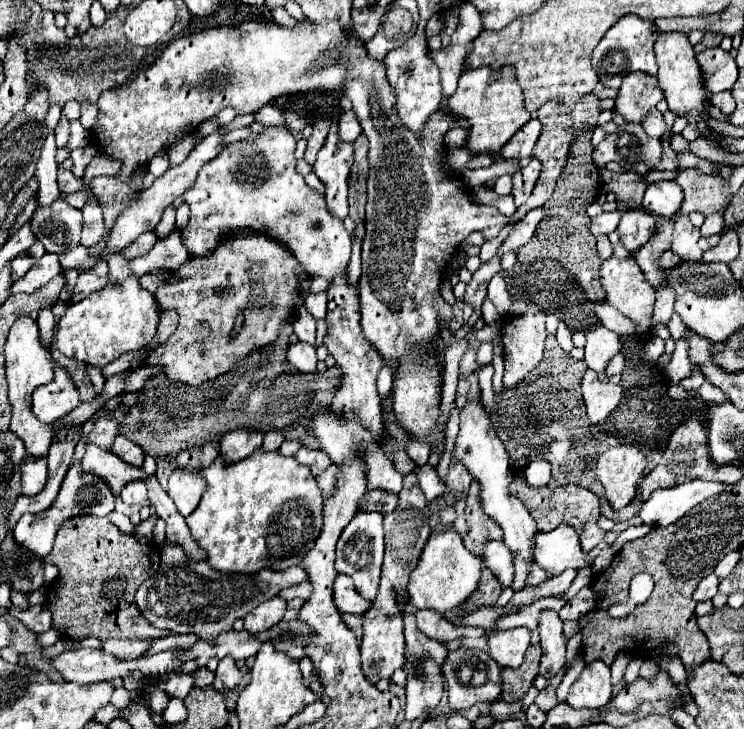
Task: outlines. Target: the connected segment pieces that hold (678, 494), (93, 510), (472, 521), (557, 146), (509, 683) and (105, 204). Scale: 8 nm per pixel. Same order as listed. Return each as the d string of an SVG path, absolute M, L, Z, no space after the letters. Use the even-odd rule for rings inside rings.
M686 481L682 485L670 489L656 489L648 501L644 501L638 519L652 527L672 525L680 517L684 517L694 505L706 501L708 497L716 497L726 489L720 481Z
M74 463L70 465L64 481L62 481L62 487L60 487L60 493L56 497L56 501L40 511L40 513L24 513L18 523L14 525L12 533L14 533L14 539L24 545L28 551L36 553L38 557L46 557L52 549L52 543L54 543L54 537L56 537L56 531L60 529L60 525L66 521L66 519L72 519L72 517L78 517L78 515L96 515L96 517L106 517L110 511L114 509L114 495L110 491L110 487L102 481L102 477L94 475L94 473L86 473L80 463Z
M476 481L470 487L470 493L466 497L466 521L470 525L468 535L464 535L464 545L468 551L472 551L476 557L484 559L484 551L482 545L486 541L496 541L502 539L502 529L496 521L492 521L490 517L486 517L480 509L480 501L478 501L478 487Z
M590 93L588 97L582 97L582 99L576 103L576 109L572 109L572 111L570 111L570 109L564 109L562 105L556 105L556 103L552 103L552 101L550 101L548 105L542 105L542 109L538 111L538 119L540 119L540 123L542 123L542 133L540 133L540 137L538 137L538 143L536 143L534 149L532 149L532 157L536 157L538 161L542 161L542 175L540 175L540 179L536 181L536 187L534 187L530 199L516 211L516 215L512 217L512 221L522 219L530 209L542 207L542 205L550 199L550 195L552 195L552 191L554 191L554 187L556 187L556 181L558 181L562 169L566 167L568 153L570 153L570 145L574 143L574 137L576 137L578 133L582 133L582 131L594 129L594 127L598 125L598 115L600 115L600 113L602 113L600 99L598 99L594 93Z
M530 645L526 655L524 655L524 663L518 669L508 669L502 667L500 675L502 675L502 693L500 693L500 701L520 701L526 691L530 689L534 677L538 675L538 665L540 665L540 657L542 651L538 645Z
M116 176L96 177L91 180L90 189L104 211L106 231L110 231L114 227L116 219L125 209L124 204L132 202L138 194L136 191L132 191L128 185L124 185L122 181L118 181Z

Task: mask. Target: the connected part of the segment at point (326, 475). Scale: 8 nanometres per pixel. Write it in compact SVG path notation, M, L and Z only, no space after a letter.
M332 465L332 467L328 467L318 479L318 485L320 485L320 489L324 491L324 497L330 497L330 493L332 493L332 489L334 489L334 483L336 483L336 465Z

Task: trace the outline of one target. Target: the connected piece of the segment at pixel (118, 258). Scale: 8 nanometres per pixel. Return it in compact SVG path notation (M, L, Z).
M106 253L104 261L108 261L110 267L108 285L84 301L68 305L64 317L60 319L54 343L56 349L64 355L98 369L112 363L120 355L142 349L146 343L150 343L160 317L156 297L140 287L138 277L130 269L130 259L126 259L122 253Z

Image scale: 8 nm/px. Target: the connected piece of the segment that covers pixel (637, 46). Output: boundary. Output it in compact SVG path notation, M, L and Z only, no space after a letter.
M626 15L624 19L618 19L614 27L606 31L602 41L592 53L592 67L596 69L600 81L606 87L620 87L620 81L624 75L634 73L634 71L644 71L650 75L656 75L656 59L654 59L654 43L658 37L658 29L654 23L640 19L638 15Z

